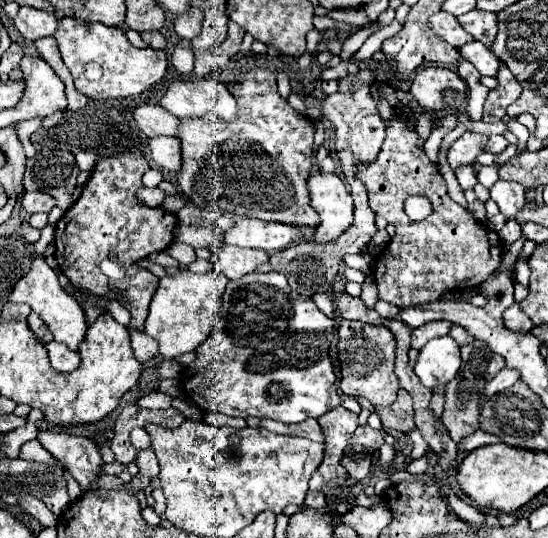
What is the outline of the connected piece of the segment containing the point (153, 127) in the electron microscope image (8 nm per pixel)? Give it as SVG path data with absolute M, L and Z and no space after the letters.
M142 104L136 106L132 110L134 122L140 128L142 134L146 134L148 138L158 136L158 134L168 134L168 136L176 136L178 134L178 124L180 120L172 114L168 114L162 106L158 104Z

